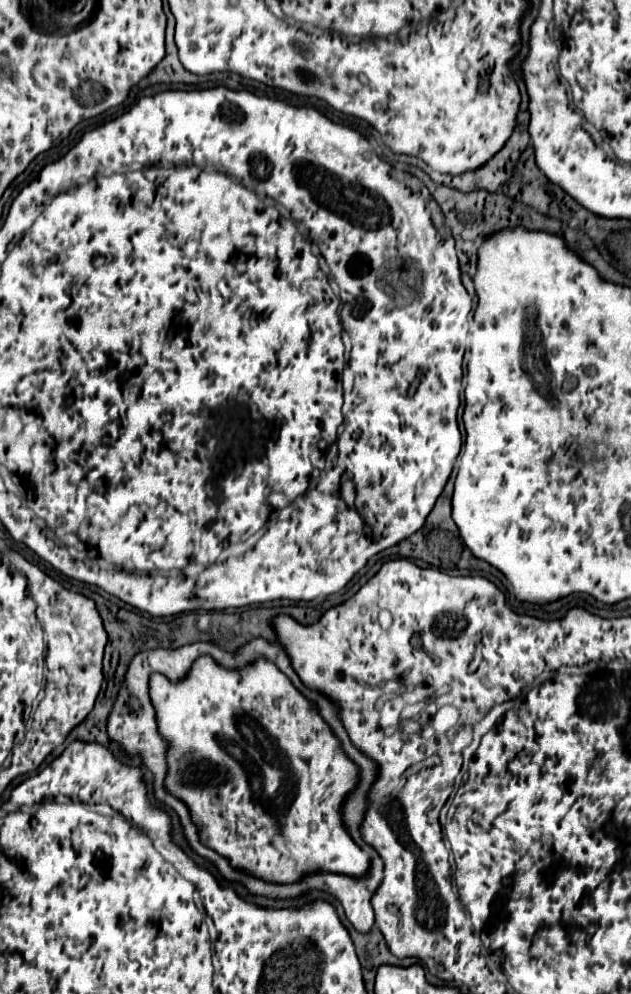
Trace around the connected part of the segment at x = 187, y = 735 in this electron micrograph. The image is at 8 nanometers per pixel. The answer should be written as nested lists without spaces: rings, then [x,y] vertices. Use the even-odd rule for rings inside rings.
[[[201,656],[193,664],[191,672],[177,684],[171,684],[161,674],[153,674],[151,676],[151,698],[153,698],[155,710],[157,710],[159,732],[171,744],[169,758],[167,758],[169,760],[169,776],[165,780],[165,786],[173,796],[181,798],[187,804],[187,808],[191,810],[195,824],[199,824],[203,844],[207,844],[215,852],[223,854],[225,858],[229,858],[231,864],[235,864],[235,868],[245,870],[253,876],[271,880],[271,882],[295,882],[305,872],[311,872],[317,868],[323,868],[329,872],[341,872],[341,874],[349,874],[349,876],[355,876],[355,874],[363,876],[363,872],[367,872],[369,856],[363,850],[359,850],[359,846],[351,840],[351,836],[345,832],[341,816],[339,816],[341,802],[357,784],[357,768],[341,752],[329,726],[319,718],[319,714],[309,704],[309,700],[305,700],[299,694],[299,690],[285,678],[285,674],[275,664],[261,658],[243,670],[225,670],[219,664],[215,664],[215,660],[211,660],[209,656]]]

